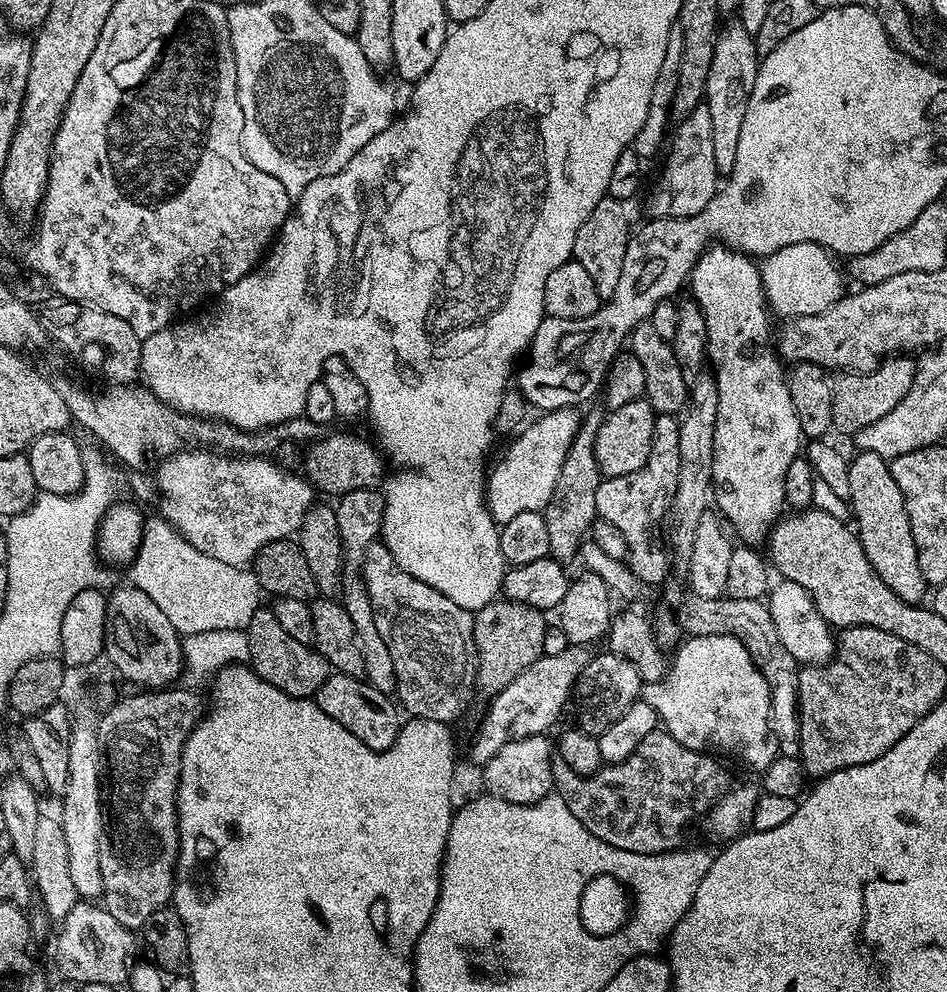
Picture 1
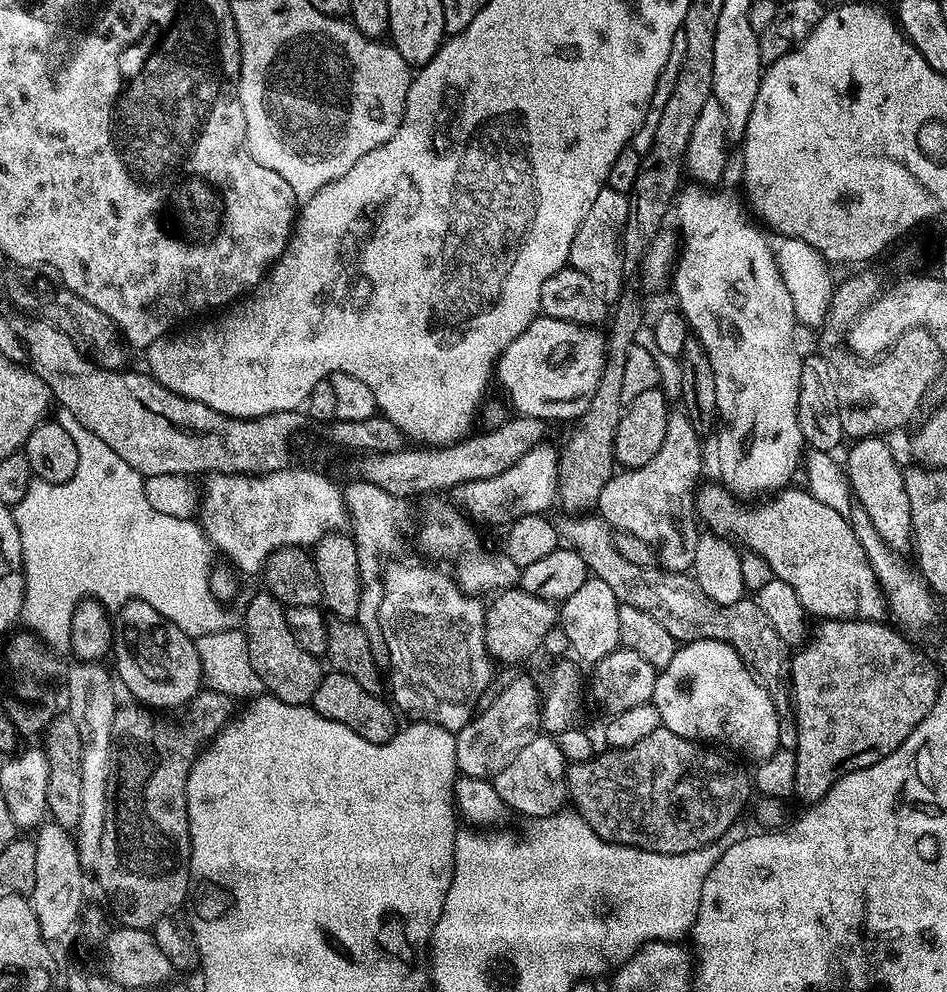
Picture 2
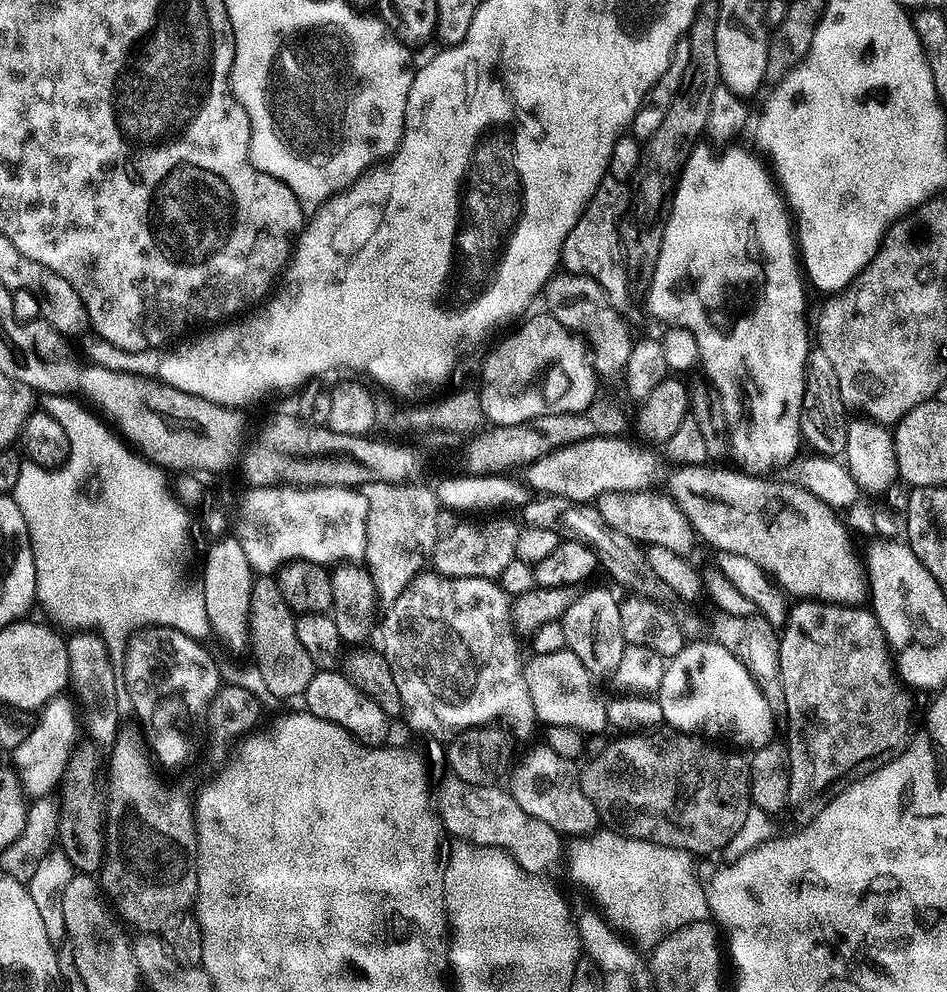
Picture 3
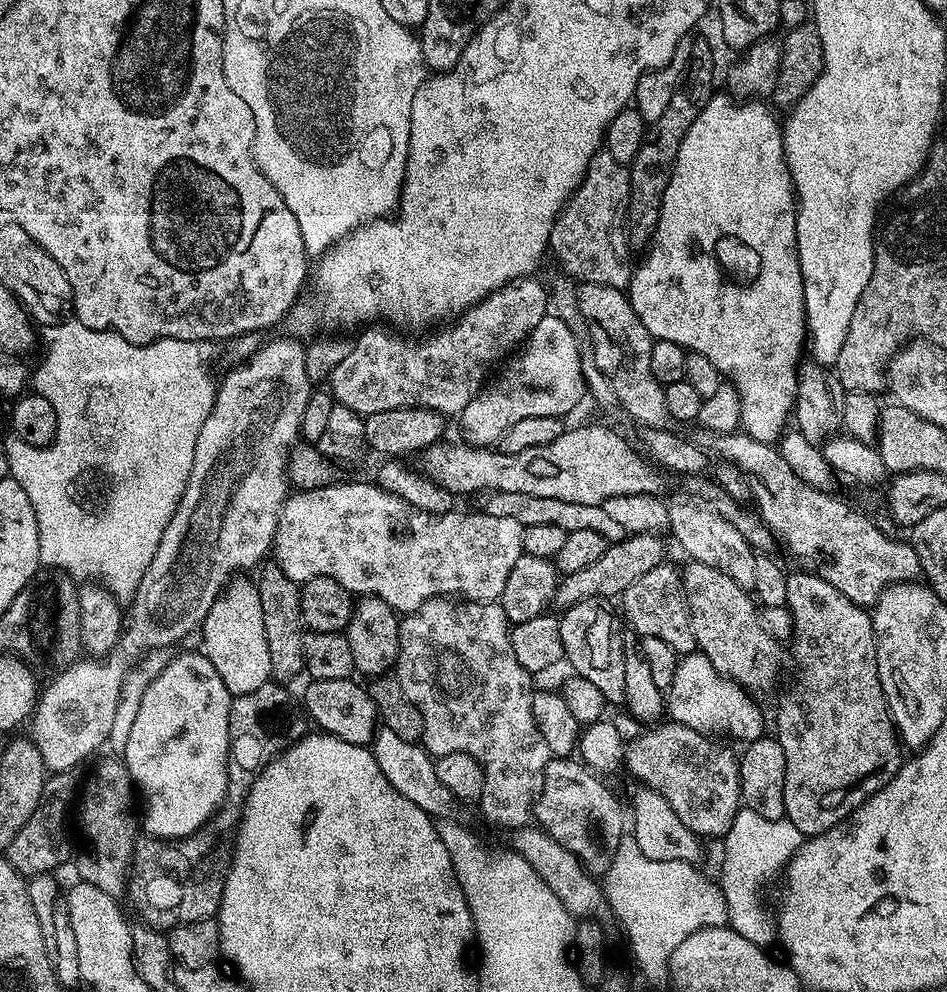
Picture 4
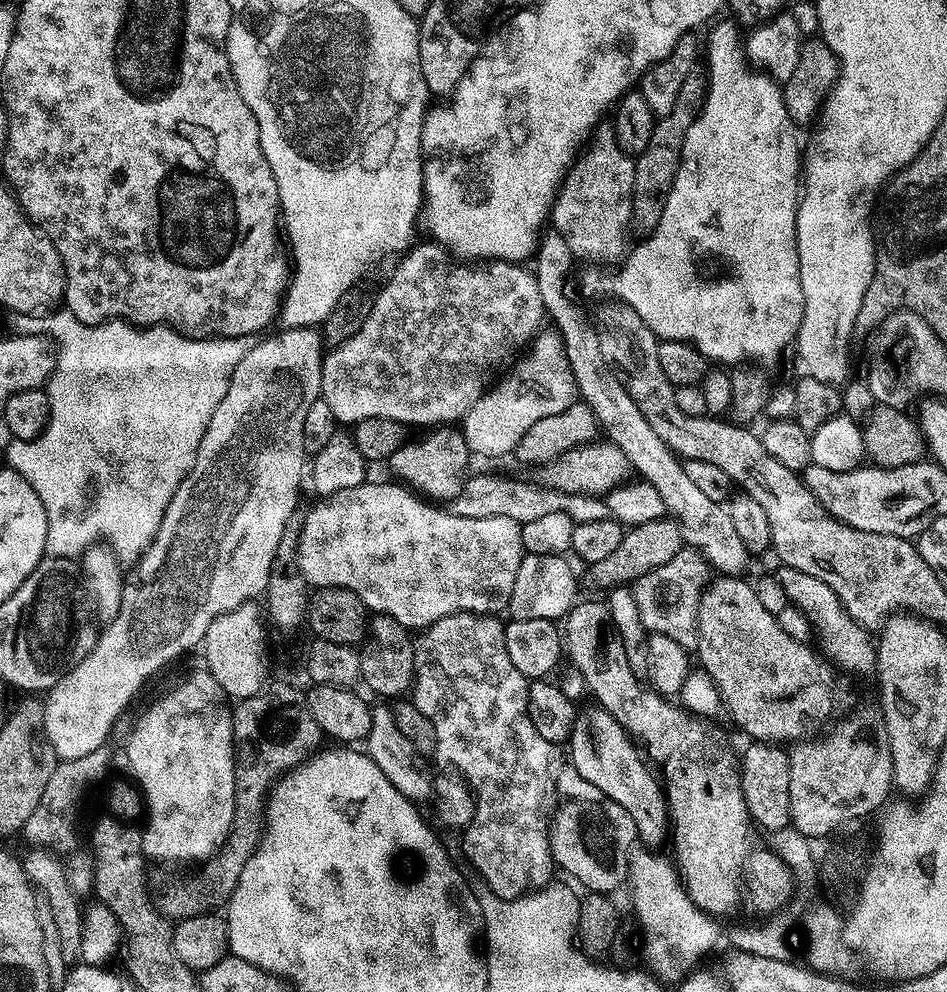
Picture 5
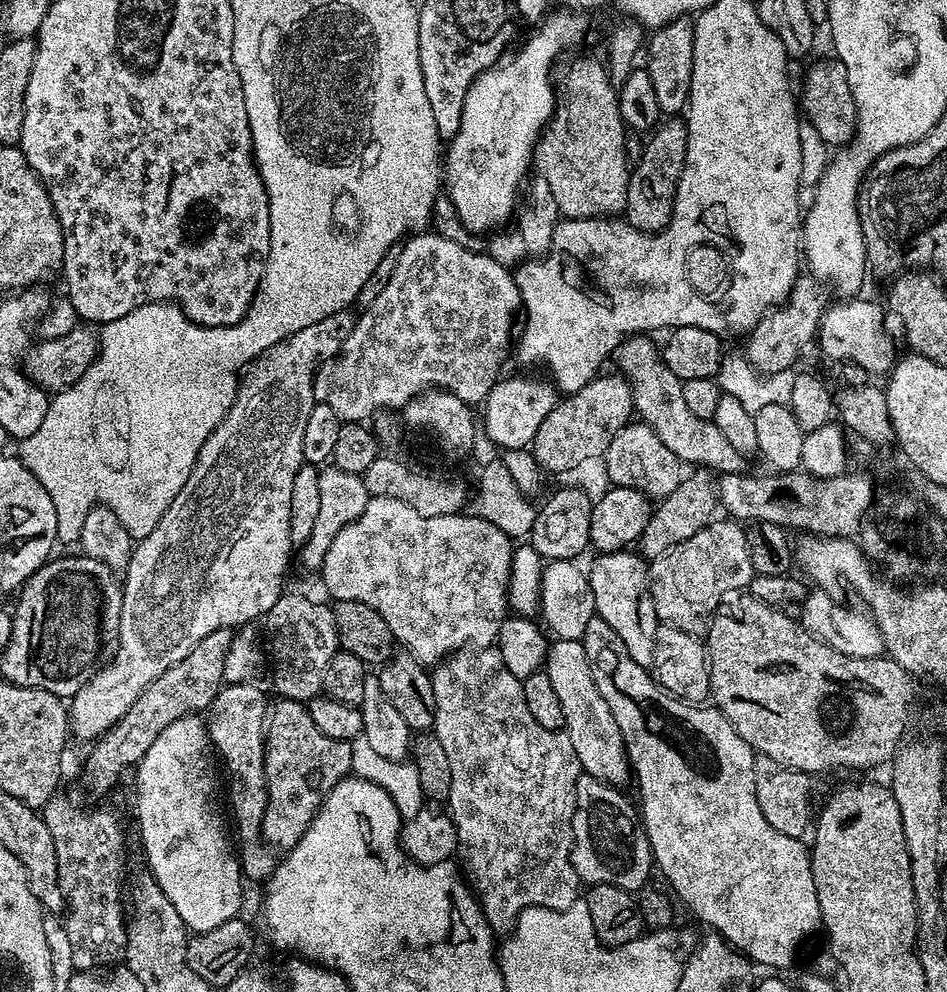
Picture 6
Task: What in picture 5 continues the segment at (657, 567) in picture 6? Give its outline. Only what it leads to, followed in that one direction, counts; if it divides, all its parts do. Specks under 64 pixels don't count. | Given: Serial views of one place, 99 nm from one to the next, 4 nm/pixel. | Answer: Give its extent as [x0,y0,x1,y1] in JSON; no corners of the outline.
[631,546,710,650]

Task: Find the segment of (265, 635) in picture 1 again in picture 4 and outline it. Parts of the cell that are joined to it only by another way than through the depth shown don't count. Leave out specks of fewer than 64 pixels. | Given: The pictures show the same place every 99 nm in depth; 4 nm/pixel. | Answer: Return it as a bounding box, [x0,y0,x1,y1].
[255,562,306,682]

